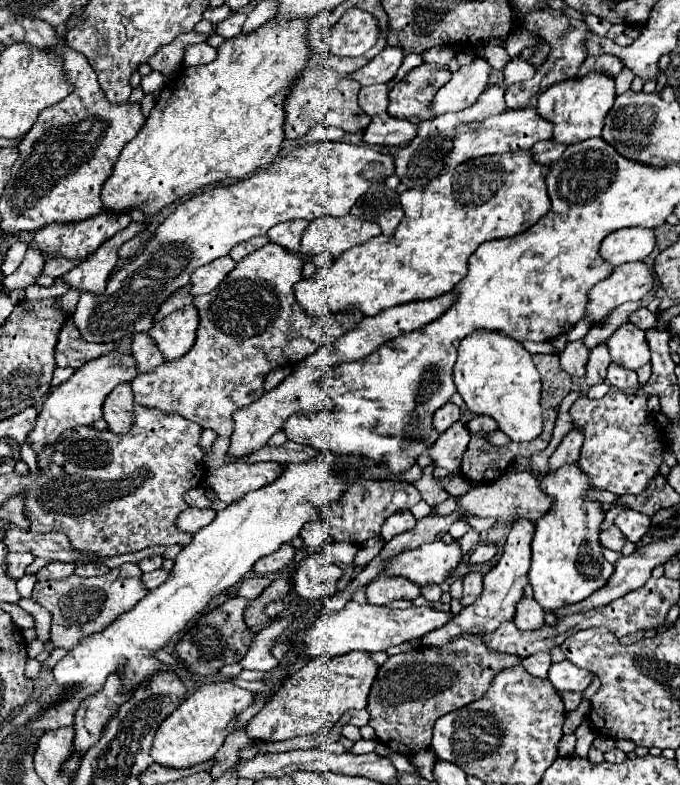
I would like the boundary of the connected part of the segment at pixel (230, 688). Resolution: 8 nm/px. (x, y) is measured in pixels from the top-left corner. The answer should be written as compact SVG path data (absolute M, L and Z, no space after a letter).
M230 681L206 683L188 695L158 727L152 743L152 759L162 767L192 767L210 761L224 739L234 731L238 715L254 701L254 695Z

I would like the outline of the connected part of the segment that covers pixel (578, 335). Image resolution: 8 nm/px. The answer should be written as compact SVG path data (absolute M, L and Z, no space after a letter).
M584 319L584 321L578 321L576 325L574 325L574 329L568 333L568 341L578 341L578 339L582 339L588 331L590 331L590 321L588 319Z

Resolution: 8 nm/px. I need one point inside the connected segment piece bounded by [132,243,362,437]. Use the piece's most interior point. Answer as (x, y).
(251, 324)

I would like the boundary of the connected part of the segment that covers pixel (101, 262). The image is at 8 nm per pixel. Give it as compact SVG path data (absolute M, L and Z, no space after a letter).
M132 221L118 235L114 235L112 239L102 243L96 249L94 255L90 255L86 261L82 261L82 265L74 267L72 271L68 271L64 275L68 285L74 287L74 289L80 289L80 291L102 293L102 289L106 289L106 281L108 281L110 273L114 271L114 267L118 263L120 245L126 243L128 239L132 239L134 235L138 235L144 229L146 229L146 221L144 223L134 223Z

